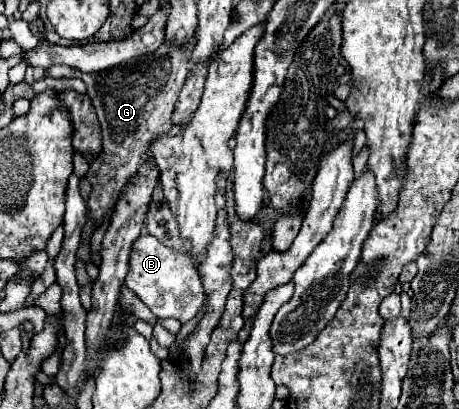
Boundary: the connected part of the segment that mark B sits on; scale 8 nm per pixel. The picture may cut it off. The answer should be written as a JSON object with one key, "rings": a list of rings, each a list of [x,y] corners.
{"rings":[[[140,235],[136,239],[130,253],[130,271],[126,275],[126,285],[142,299],[142,303],[148,305],[148,309],[158,319],[172,317],[180,323],[186,323],[198,313],[204,303],[204,285],[198,269],[194,269],[192,263],[184,259],[184,255],[176,255],[174,249],[162,245],[152,235]]]}

